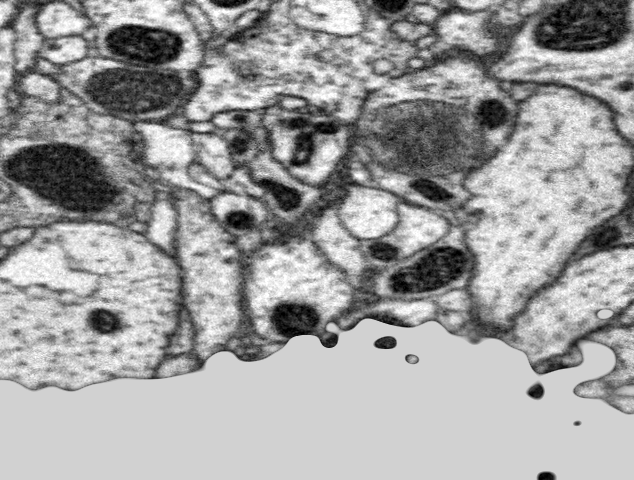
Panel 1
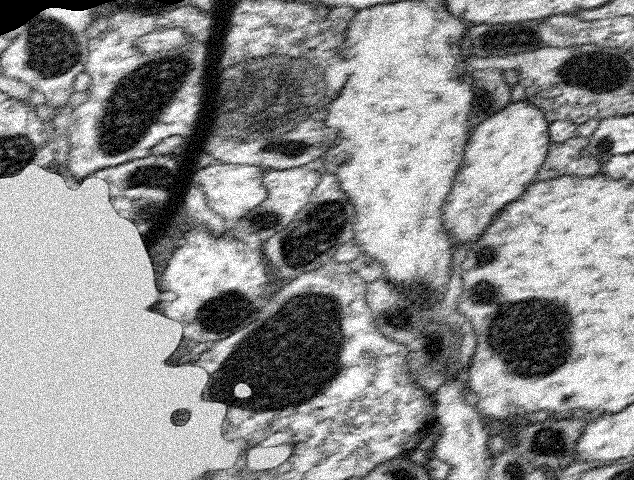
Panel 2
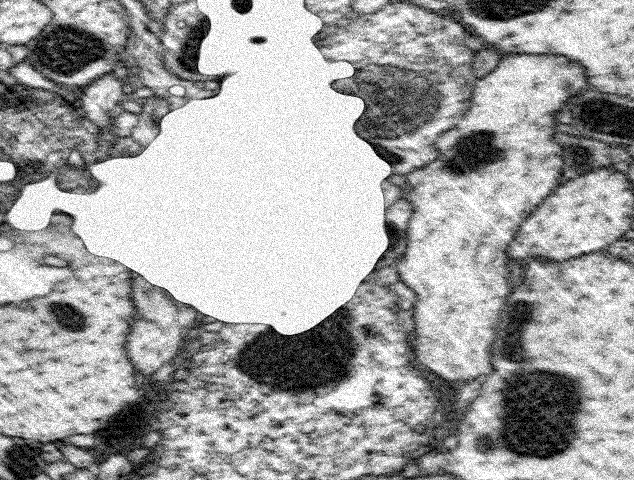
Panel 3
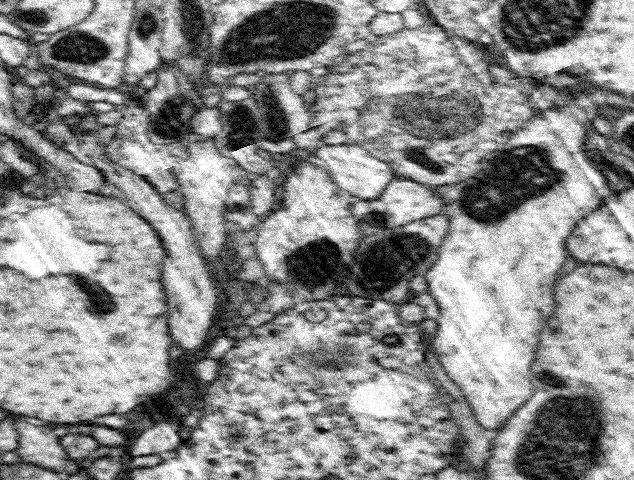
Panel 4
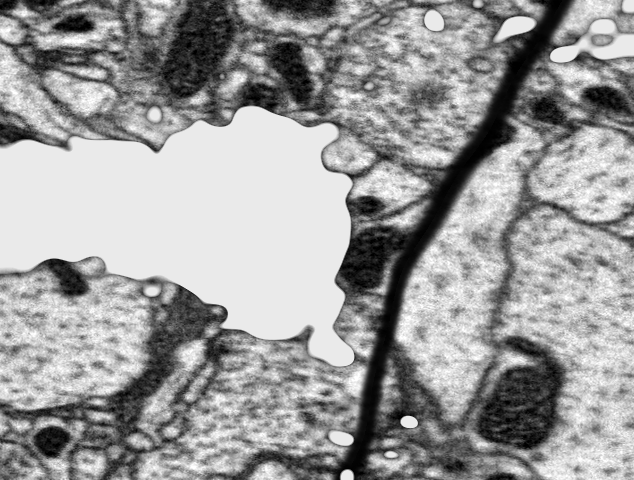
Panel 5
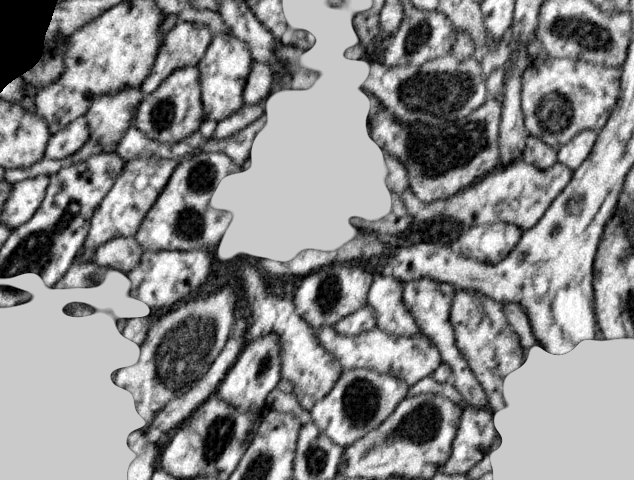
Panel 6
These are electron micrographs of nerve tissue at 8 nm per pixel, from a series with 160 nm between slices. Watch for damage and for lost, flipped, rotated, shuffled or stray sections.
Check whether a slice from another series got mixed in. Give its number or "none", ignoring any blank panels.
6

